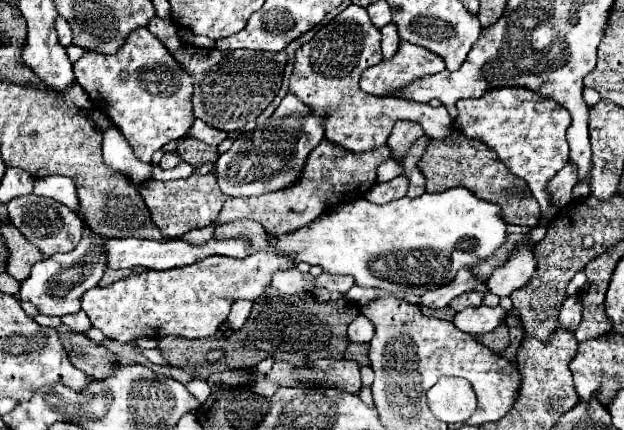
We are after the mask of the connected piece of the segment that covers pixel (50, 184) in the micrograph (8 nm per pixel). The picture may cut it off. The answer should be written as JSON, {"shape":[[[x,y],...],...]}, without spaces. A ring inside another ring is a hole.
{"shape":[[[42,177],[34,181],[34,193],[36,195],[44,195],[44,197],[52,197],[60,203],[64,203],[66,207],[70,207],[72,211],[76,211],[80,217],[82,213],[78,211],[78,197],[76,197],[76,187],[74,181],[70,177]]]}

